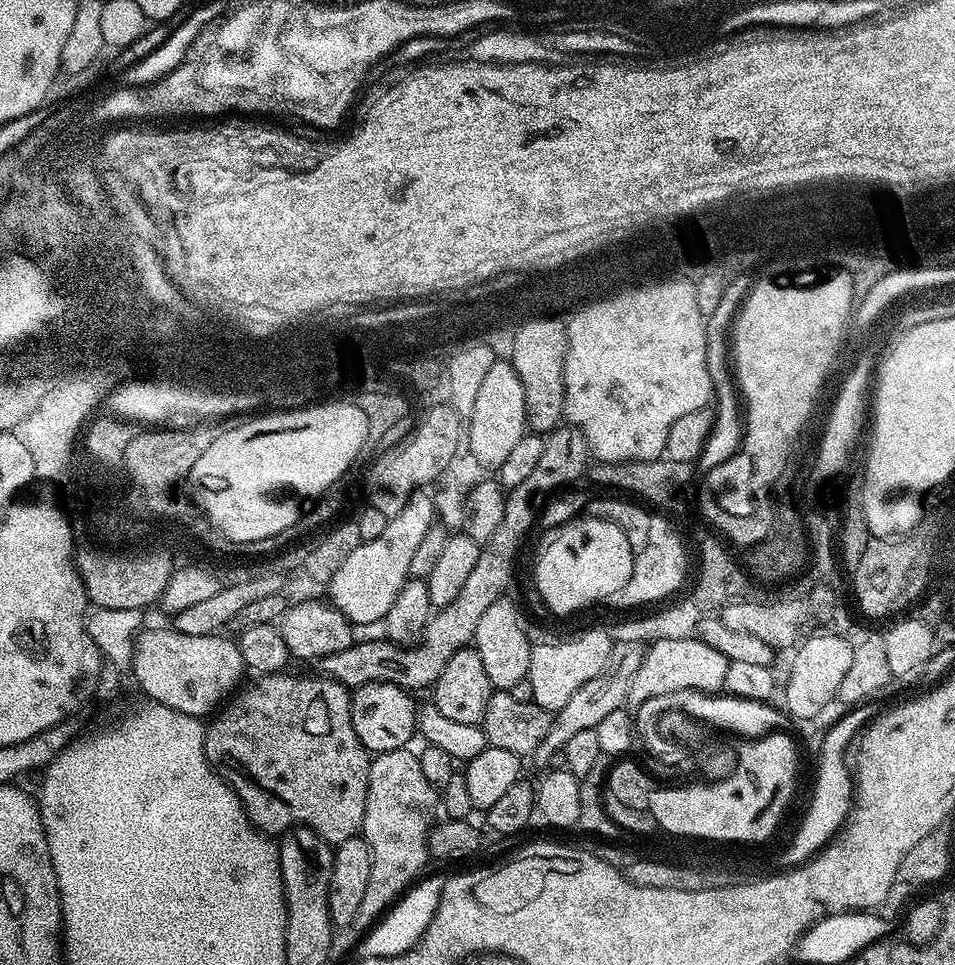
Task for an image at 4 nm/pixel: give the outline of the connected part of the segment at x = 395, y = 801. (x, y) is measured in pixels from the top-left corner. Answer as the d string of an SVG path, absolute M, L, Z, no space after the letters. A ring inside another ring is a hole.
M399 748L381 752L372 760L362 825L362 839L372 851L372 865L366 894L358 906L358 914L354 914L353 929L371 929L430 864L428 834L437 819L436 812L438 816L437 785L422 774L420 757L415 751Z

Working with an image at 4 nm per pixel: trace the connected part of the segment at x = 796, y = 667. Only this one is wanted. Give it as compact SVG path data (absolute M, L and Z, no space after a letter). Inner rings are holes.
M810 637L795 649L797 652L788 672L788 685L782 688L783 707L792 720L812 720L831 700L837 699L842 677L846 675L846 670L850 670L852 645L842 637Z

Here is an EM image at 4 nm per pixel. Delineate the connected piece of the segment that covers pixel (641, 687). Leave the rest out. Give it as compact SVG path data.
M699 638L662 640L653 643L645 651L644 661L634 674L627 703L637 706L652 702L660 694L682 690L684 687L692 687L700 692L719 693L724 686L728 662L717 648Z

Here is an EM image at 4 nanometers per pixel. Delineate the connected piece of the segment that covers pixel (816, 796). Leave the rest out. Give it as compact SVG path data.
M856 706L845 711L848 713L825 734L824 741L820 744L820 761L816 764L816 785L812 788L812 801L808 804L808 813L805 814L800 829L792 836L795 847L790 853L790 859L795 860L798 866L819 852L848 818L848 809L852 806L854 795L854 776L849 761L848 764L844 761L844 751L848 748L848 739L852 735L855 737L873 719L874 712L870 709L868 706Z

